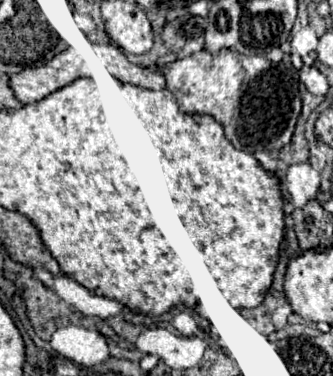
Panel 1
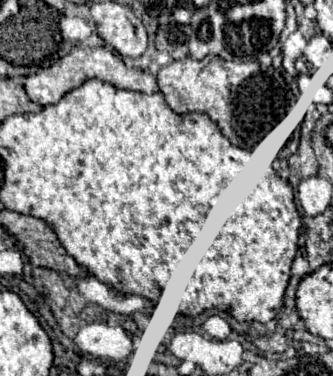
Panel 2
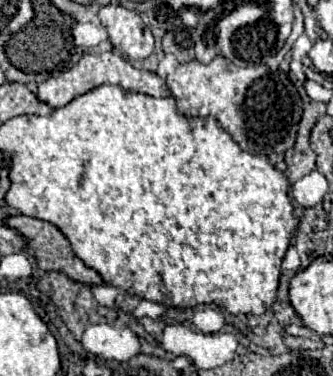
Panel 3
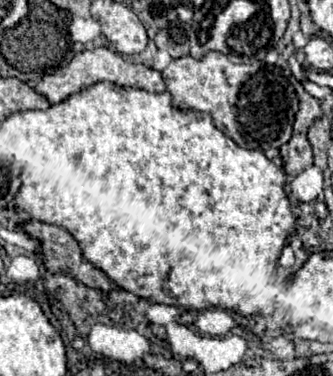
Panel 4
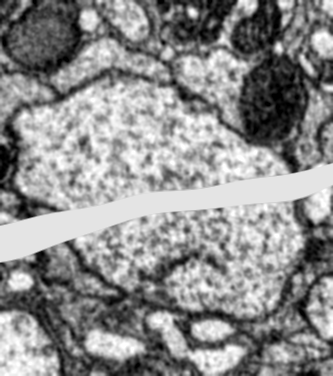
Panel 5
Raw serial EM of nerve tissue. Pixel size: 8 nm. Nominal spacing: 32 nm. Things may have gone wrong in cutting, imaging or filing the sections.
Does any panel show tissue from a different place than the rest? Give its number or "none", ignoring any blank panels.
none

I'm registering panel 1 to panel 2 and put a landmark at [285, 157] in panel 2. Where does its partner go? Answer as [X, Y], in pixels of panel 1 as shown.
[277, 147]

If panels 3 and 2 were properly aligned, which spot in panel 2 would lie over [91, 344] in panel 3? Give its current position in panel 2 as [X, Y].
[85, 340]

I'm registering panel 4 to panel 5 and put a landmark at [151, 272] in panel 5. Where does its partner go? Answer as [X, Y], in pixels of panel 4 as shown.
[157, 269]

